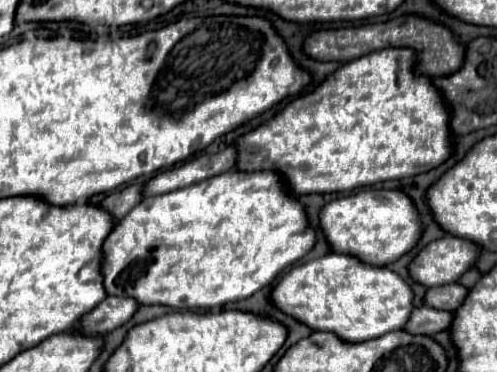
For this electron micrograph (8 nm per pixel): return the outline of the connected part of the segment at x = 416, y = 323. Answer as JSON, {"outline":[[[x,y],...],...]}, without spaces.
{"outline":[[[418,306],[412,310],[412,314],[402,330],[408,334],[436,334],[436,332],[446,330],[450,326],[450,322],[452,322],[452,312]]]}

